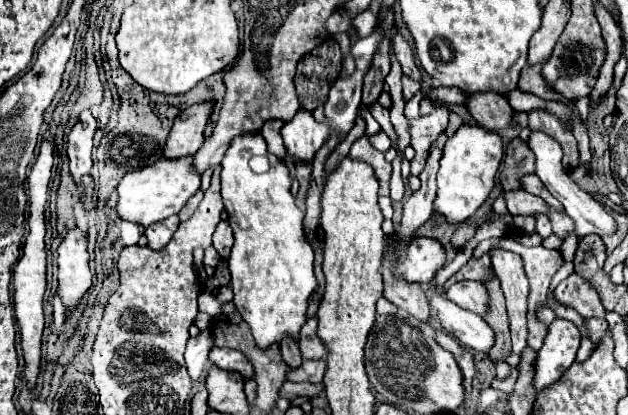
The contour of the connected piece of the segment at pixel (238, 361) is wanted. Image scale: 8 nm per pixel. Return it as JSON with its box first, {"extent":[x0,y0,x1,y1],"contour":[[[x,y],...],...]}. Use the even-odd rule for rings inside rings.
{"extent":[209,347,253,379],"contour":[[[215,347],[215,349],[211,351],[209,361],[211,361],[211,363],[217,363],[217,367],[221,367],[221,369],[225,369],[225,371],[237,371],[237,373],[241,373],[245,379],[253,379],[253,367],[251,367],[249,359],[247,359],[241,351]]]}

